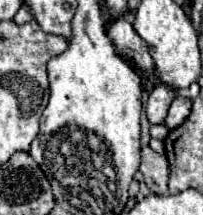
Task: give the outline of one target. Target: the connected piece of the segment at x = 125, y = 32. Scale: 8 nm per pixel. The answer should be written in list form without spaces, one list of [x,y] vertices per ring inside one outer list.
[[[126,18],[110,20],[108,22],[108,36],[114,40],[114,44],[118,46],[118,50],[122,54],[132,58],[148,74],[148,78],[156,80],[154,62],[148,52],[148,44],[136,34],[136,30],[132,28],[132,24]]]

